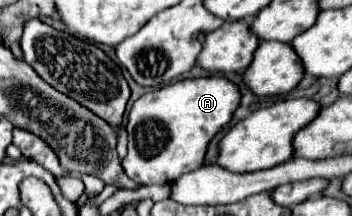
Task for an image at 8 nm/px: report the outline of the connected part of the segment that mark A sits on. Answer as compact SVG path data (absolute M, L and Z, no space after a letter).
M222 76L180 80L142 94L134 102L126 124L128 156L122 160L124 172L136 184L166 184L200 168L208 142L230 122L238 102L238 88Z

